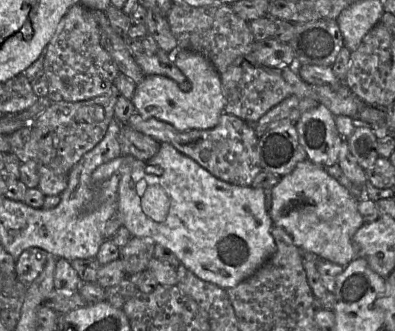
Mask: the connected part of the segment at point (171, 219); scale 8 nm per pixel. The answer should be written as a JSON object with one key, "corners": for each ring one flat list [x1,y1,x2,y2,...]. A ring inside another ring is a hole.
{"corners":[[160,143,155,156,141,161,132,156,120,156,99,166,92,180,99,185,114,173,120,175,117,211,131,236,150,238,174,253,180,262,198,278,221,288,235,287,253,275,276,251,271,235,272,218,265,206,266,190,240,186,217,178,190,157,169,143],[146,166,159,166,161,175,146,172]]}

